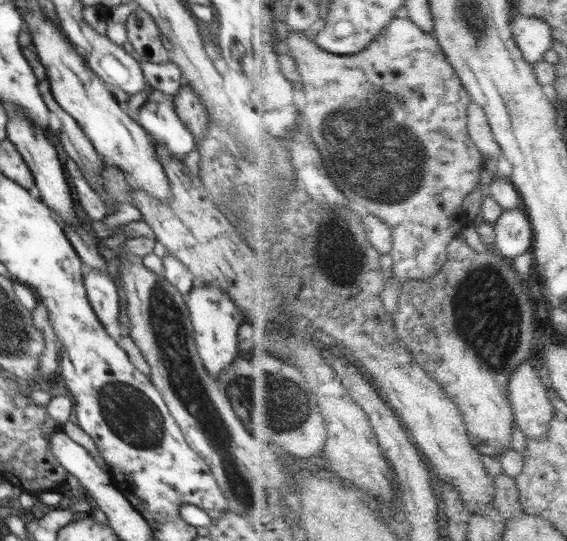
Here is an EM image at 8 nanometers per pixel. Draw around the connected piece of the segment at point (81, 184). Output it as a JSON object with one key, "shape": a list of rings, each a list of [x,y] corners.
{"shape":[[[69,157],[66,159],[66,166],[64,172],[67,174],[70,182],[72,182],[72,188],[76,192],[76,198],[80,203],[80,208],[92,219],[92,221],[102,221],[108,217],[108,208],[106,208],[105,200],[92,190],[92,186],[88,184],[88,180],[82,176],[80,168],[76,165],[76,162]]]}

